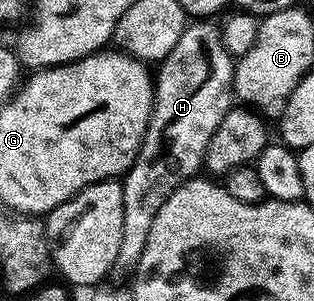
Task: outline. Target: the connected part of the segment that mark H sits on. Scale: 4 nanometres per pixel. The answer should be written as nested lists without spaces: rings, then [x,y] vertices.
[[[196,20],[191,24],[185,25],[182,36],[178,40],[178,44],[174,44],[174,48],[170,48],[170,56],[166,56],[163,62],[159,63],[158,69],[154,74],[154,89],[156,91],[156,101],[152,103],[152,115],[148,121],[146,128],[146,136],[140,145],[138,156],[134,160],[134,164],[129,168],[128,173],[123,175],[122,185],[124,192],[122,194],[122,248],[118,248],[118,256],[112,265],[112,274],[115,277],[124,278],[135,271],[137,264],[142,260],[142,252],[146,248],[146,239],[150,237],[150,227],[154,224],[154,216],[158,216],[158,208],[162,208],[162,204],[166,204],[169,196],[189,178],[195,178],[201,173],[202,167],[205,165],[208,157],[208,145],[214,136],[214,132],[218,132],[218,124],[222,124],[222,120],[226,116],[226,112],[233,109],[234,95],[232,93],[232,71],[234,69],[234,56],[228,49],[224,47],[222,30],[219,25],[215,26],[212,20]]]

